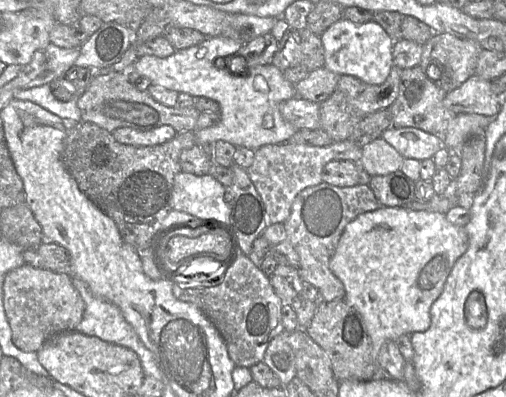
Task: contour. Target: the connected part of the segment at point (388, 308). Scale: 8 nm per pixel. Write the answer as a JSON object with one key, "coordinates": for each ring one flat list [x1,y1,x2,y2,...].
{"coordinates":[[382,206,346,225,329,268,344,285,344,300,362,316,377,362,385,342,429,328,431,305,468,244,464,227,450,223,438,212]]}

